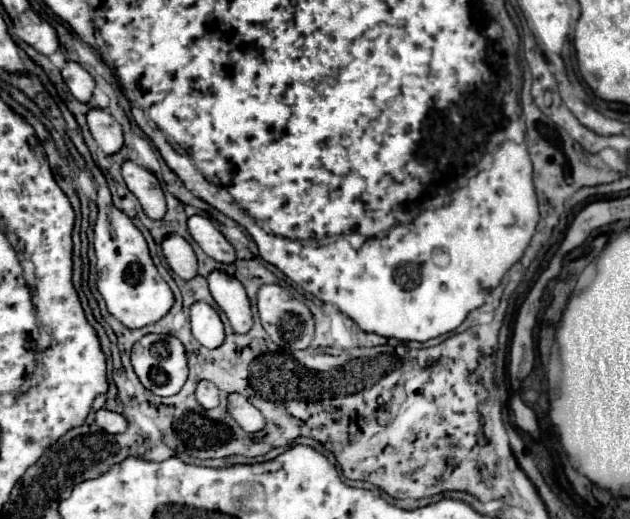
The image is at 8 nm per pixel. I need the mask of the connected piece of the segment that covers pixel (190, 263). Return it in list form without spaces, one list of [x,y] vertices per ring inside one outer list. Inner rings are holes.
[[[170,234],[162,242],[164,256],[168,260],[168,266],[184,280],[190,280],[196,276],[196,254],[192,246],[178,234]]]

